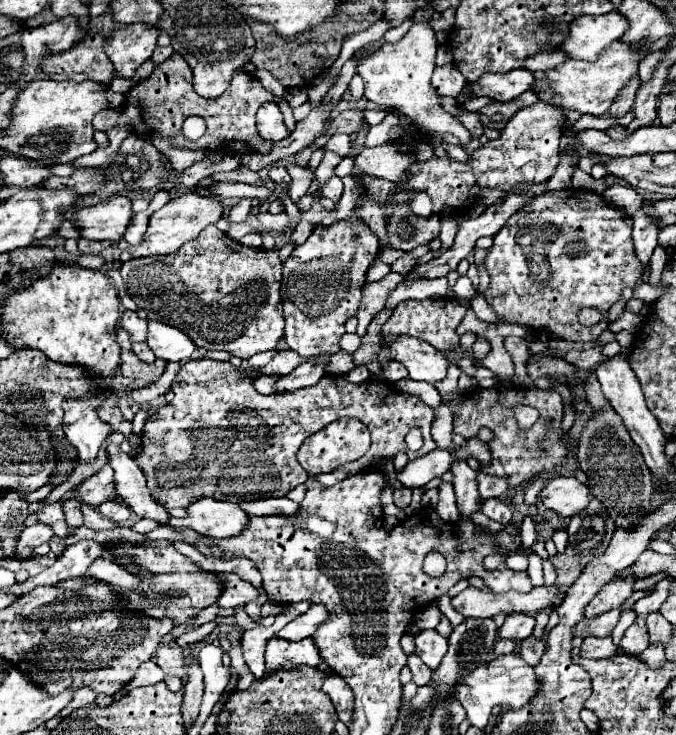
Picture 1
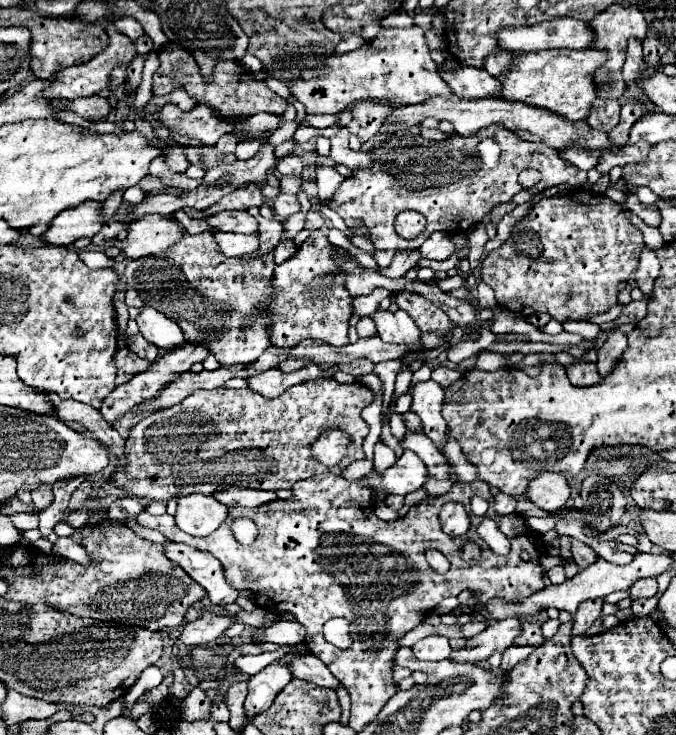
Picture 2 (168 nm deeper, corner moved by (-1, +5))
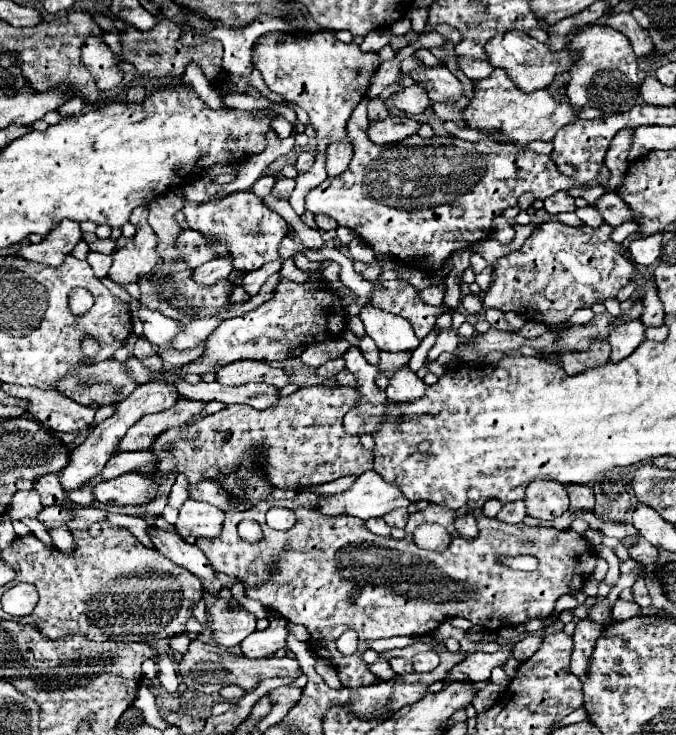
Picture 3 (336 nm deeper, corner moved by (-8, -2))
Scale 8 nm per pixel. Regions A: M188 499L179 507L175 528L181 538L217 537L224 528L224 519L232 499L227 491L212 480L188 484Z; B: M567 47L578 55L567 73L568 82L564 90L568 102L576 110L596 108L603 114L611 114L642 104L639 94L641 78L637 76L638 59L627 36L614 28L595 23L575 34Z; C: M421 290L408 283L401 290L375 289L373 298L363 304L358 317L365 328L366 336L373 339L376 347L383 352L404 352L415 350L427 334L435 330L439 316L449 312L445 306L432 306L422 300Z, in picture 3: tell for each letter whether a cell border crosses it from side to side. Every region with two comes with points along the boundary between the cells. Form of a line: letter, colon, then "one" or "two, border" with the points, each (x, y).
A: two, border (188, 499), (197, 499), (225, 510)
B: one
C: two, border (369, 300), (376, 307), (406, 319), (419, 341)

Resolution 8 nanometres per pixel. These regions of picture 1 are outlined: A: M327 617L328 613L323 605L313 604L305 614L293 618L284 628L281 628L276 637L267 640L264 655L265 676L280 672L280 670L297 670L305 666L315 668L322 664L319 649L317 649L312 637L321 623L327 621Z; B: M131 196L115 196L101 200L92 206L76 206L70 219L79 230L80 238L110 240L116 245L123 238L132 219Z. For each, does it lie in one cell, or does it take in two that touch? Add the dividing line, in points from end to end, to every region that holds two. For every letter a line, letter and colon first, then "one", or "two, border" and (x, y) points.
A: two, border (276, 637), (288, 641), (298, 641), (305, 637), (311, 637)
B: one

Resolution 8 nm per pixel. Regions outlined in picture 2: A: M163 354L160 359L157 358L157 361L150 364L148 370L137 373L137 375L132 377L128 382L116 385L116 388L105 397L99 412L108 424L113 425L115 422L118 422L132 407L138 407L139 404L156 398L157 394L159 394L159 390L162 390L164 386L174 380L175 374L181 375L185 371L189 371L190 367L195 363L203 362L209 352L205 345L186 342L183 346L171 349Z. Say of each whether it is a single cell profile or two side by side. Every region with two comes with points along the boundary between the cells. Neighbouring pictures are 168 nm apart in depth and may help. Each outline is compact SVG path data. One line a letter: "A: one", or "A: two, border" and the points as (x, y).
A: one

